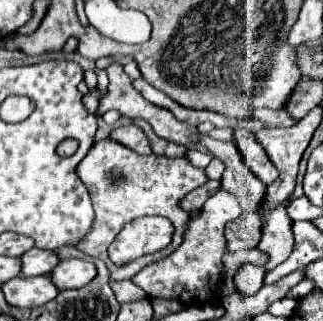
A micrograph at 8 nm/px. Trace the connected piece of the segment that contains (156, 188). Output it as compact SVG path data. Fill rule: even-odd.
M109 137L103 141L97 141L89 149L89 153L77 165L77 175L85 183L89 195L91 195L93 209L95 209L93 231L89 233L89 237L85 237L77 245L77 249L81 249L83 253L87 253L91 257L101 259L103 263L107 263L111 281L127 280L129 277L133 277L152 262L171 255L183 243L189 213L183 211L179 203L181 203L181 199L185 199L187 193L191 193L193 189L197 189L209 181L205 169L193 167L183 157L181 159L169 159L165 155L147 155L145 157L145 155L131 151L129 147L123 147L121 143L115 143ZM145 215L167 217L175 227L173 243L167 249L137 258L136 264L128 263L119 266L111 263L107 257L109 243L117 237L117 233L121 231L121 227L125 227L125 223L133 221L135 217L145 217Z

